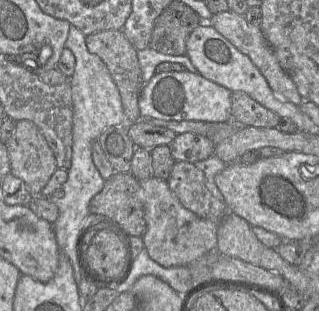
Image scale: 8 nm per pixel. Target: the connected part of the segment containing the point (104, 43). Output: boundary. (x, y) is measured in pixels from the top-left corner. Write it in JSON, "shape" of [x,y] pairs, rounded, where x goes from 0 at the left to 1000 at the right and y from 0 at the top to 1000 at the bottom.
{"shape":[[[376,96],[310,100],[282,109],[270,116],[270,148],[282,170],[310,180],[329,203],[370,283],[392,376],[379,405],[398,412],[439,379],[433,328],[448,280],[448,257],[429,161]]]}

